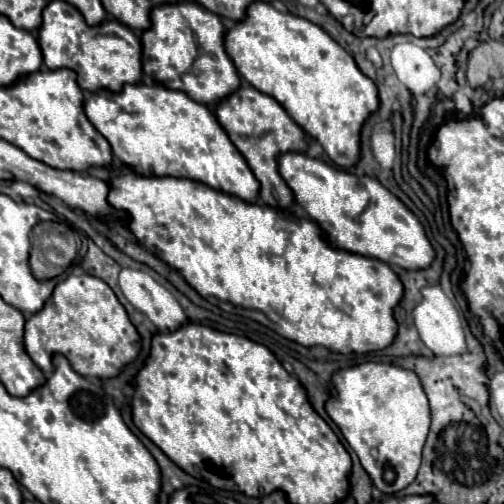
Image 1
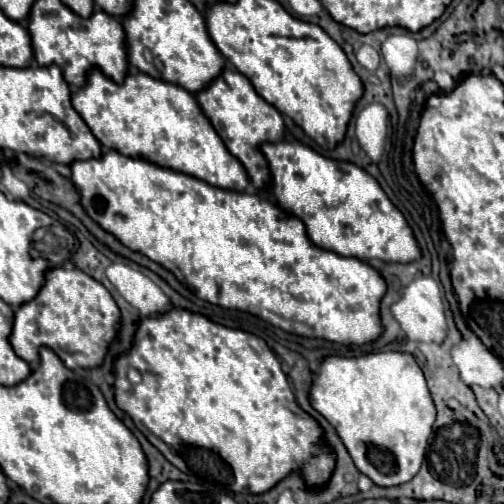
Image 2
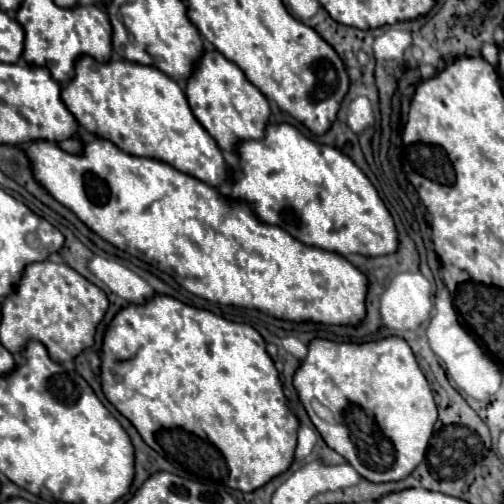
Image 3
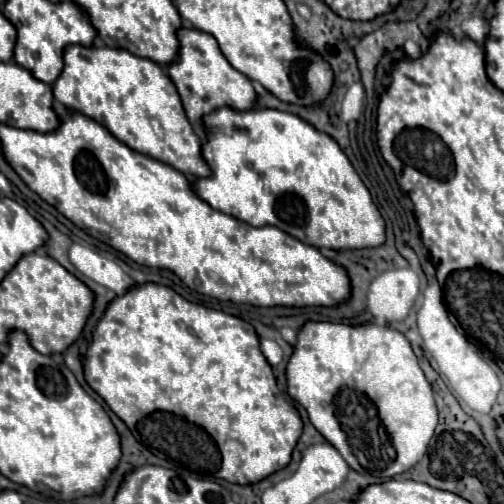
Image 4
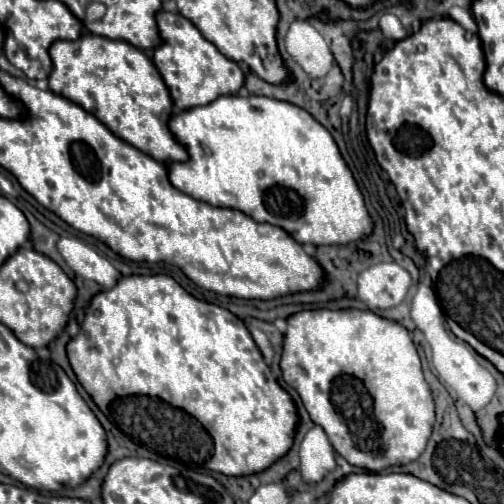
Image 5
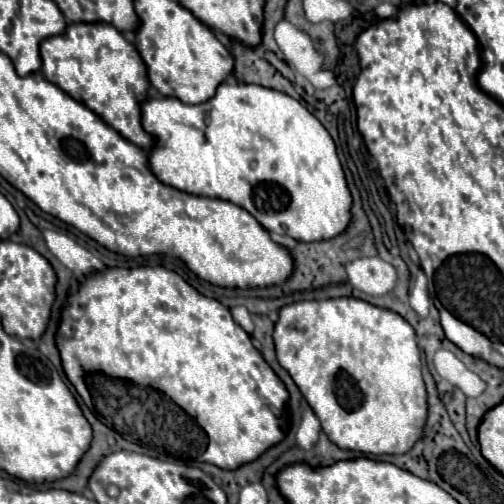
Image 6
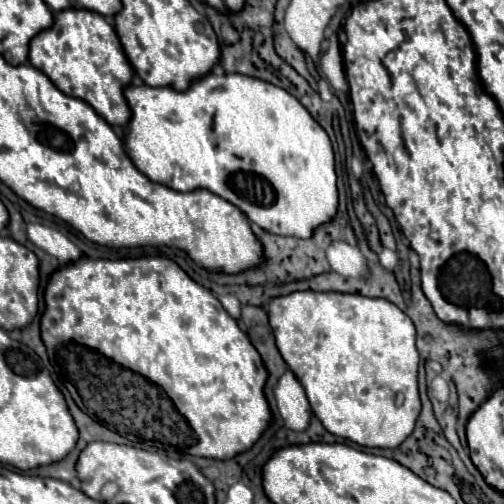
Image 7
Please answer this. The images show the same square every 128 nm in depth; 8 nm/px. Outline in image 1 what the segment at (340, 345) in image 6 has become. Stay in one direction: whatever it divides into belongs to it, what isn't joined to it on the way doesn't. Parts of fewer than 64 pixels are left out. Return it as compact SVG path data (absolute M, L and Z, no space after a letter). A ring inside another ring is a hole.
M364 362L364 364L356 364L334 372L332 386L336 394L326 400L326 412L334 420L334 424L340 428L348 446L356 452L362 468L368 472L376 488L384 494L394 494L406 488L416 478L416 472L422 460L422 448L424 448L424 442L430 430L430 420L432 420L428 398L424 396L424 388L416 372L400 368L396 364L386 364L386 362Z

